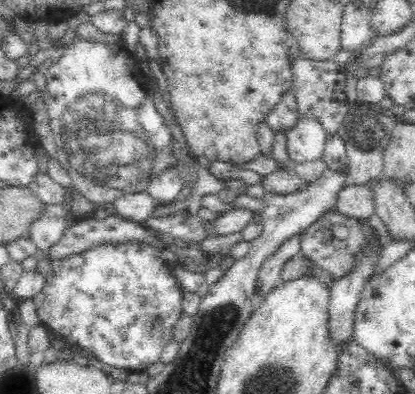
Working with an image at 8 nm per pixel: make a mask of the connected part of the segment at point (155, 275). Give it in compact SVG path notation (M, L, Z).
M139 242L102 243L80 254L51 261L51 265L51 271L44 275L44 288L34 298L40 323L46 329L97 360L131 373L144 371L160 360L162 349L172 341L172 328L183 313L181 285L168 270L160 252Z

